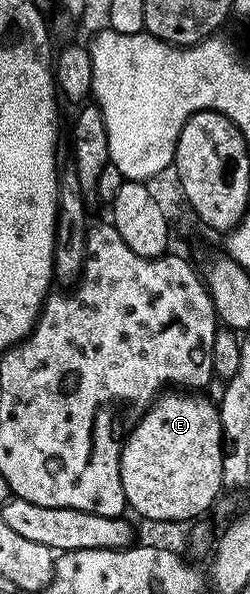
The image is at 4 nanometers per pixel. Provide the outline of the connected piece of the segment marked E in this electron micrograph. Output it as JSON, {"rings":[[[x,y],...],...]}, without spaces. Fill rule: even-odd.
{"rings":[[[169,391],[154,401],[141,422],[129,430],[121,446],[121,482],[126,506],[149,521],[189,521],[205,513],[223,493],[221,411],[203,395],[193,391]]]}

